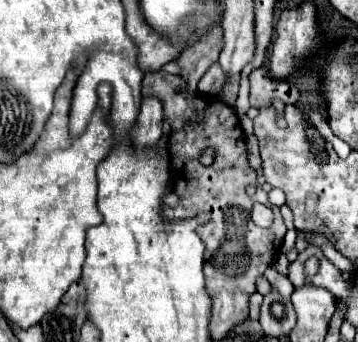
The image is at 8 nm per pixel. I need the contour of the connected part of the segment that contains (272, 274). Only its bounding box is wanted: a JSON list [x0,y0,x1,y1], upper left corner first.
[264,267,294,297]

